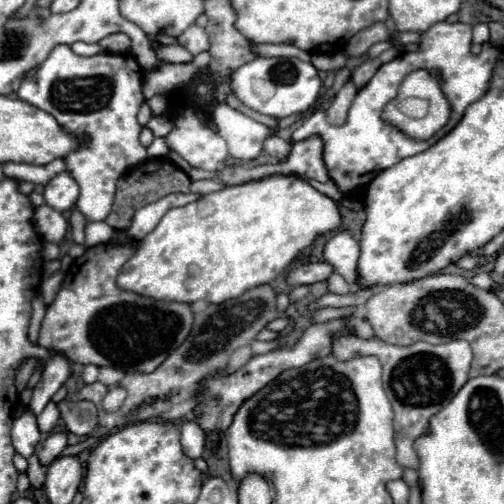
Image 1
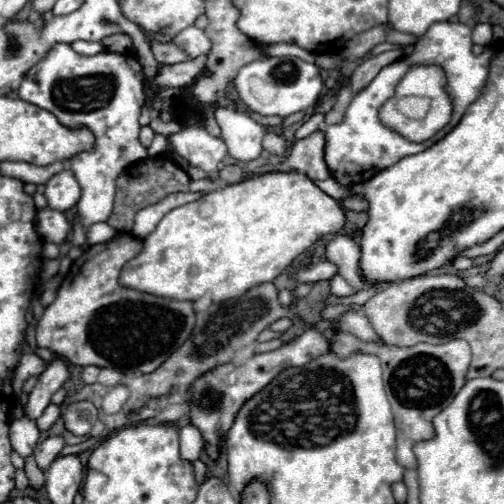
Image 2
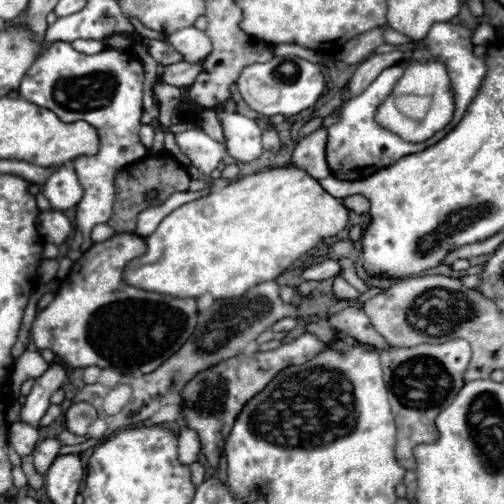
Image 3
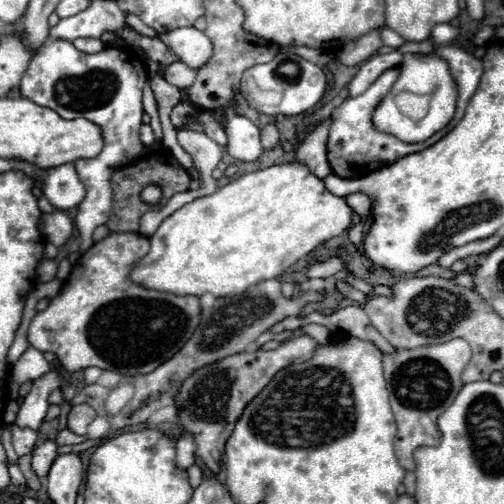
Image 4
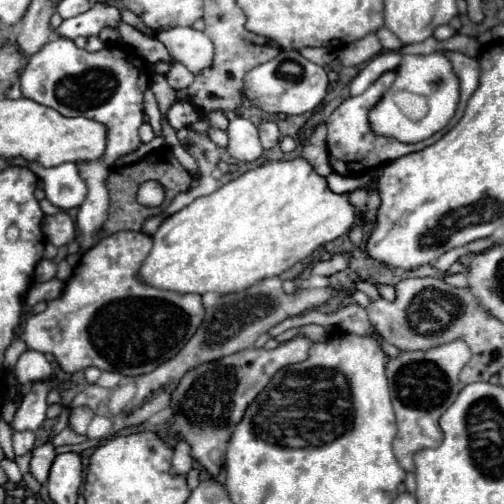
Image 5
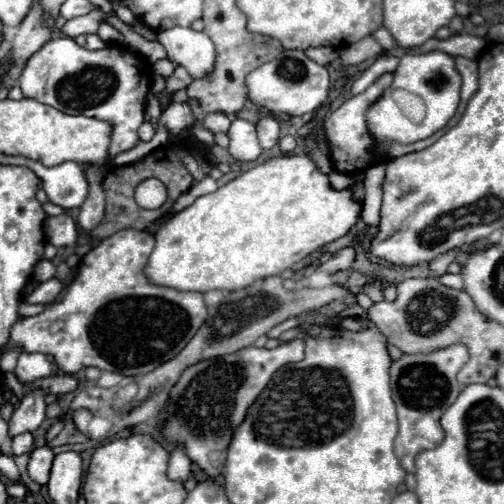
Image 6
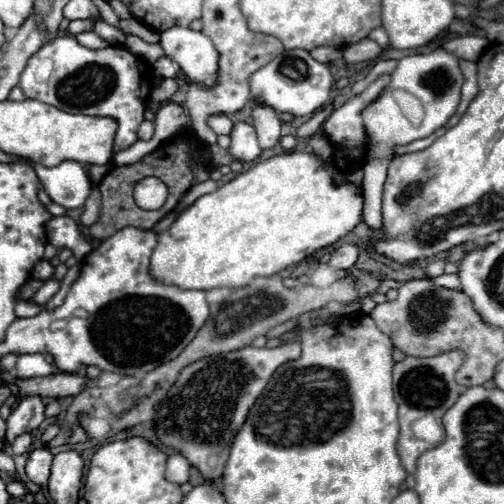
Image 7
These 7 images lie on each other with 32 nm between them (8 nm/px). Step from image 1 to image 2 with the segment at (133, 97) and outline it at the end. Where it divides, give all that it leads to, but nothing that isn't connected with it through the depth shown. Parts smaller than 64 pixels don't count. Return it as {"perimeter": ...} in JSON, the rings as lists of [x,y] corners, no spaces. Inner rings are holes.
{"perimeter":[[[56,44],[48,56],[24,76],[18,96],[42,110],[52,112],[60,124],[68,128],[86,126],[96,142],[92,150],[84,150],[68,158],[68,168],[82,188],[76,210],[82,226],[106,222],[114,204],[116,178],[148,158],[148,150],[140,144],[140,108],[144,106],[144,72],[140,62],[130,54],[100,52],[96,56],[80,56],[70,44]]]}

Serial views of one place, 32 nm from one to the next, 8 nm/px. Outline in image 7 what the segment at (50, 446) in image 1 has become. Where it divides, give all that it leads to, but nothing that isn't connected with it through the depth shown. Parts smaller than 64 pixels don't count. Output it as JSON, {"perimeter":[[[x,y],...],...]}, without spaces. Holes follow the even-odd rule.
{"perimeter":[[[38,448],[30,452],[28,464],[26,464],[26,474],[32,482],[44,486],[48,484],[48,476],[50,476],[50,466],[52,466],[52,452],[48,448]]]}

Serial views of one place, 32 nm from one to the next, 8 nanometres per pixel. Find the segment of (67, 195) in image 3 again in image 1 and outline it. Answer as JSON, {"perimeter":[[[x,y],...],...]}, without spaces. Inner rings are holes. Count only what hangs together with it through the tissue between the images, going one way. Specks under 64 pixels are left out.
{"perimeter":[[[62,172],[46,184],[44,200],[50,208],[56,208],[58,212],[70,210],[78,200],[78,184],[72,180],[72,176],[68,176],[68,172]]]}

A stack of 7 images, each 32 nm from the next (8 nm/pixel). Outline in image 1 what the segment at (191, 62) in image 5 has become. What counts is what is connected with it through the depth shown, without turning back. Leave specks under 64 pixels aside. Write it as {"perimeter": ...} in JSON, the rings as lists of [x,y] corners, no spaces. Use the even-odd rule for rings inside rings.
{"perimeter":[[[192,24],[184,34],[178,36],[178,44],[182,44],[184,48],[188,48],[196,56],[196,54],[208,50],[210,42],[208,42],[206,30],[200,28],[200,26],[196,26],[196,24]]]}

